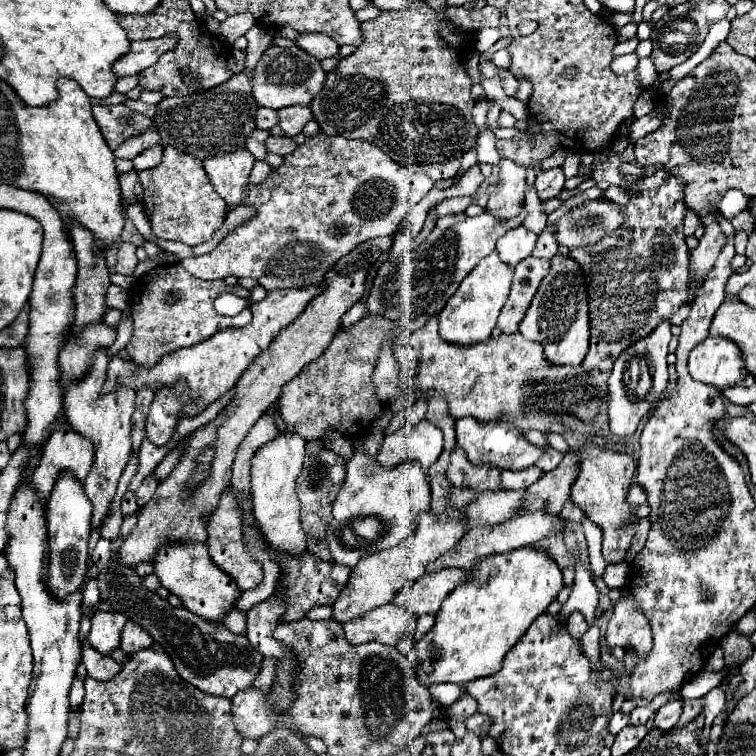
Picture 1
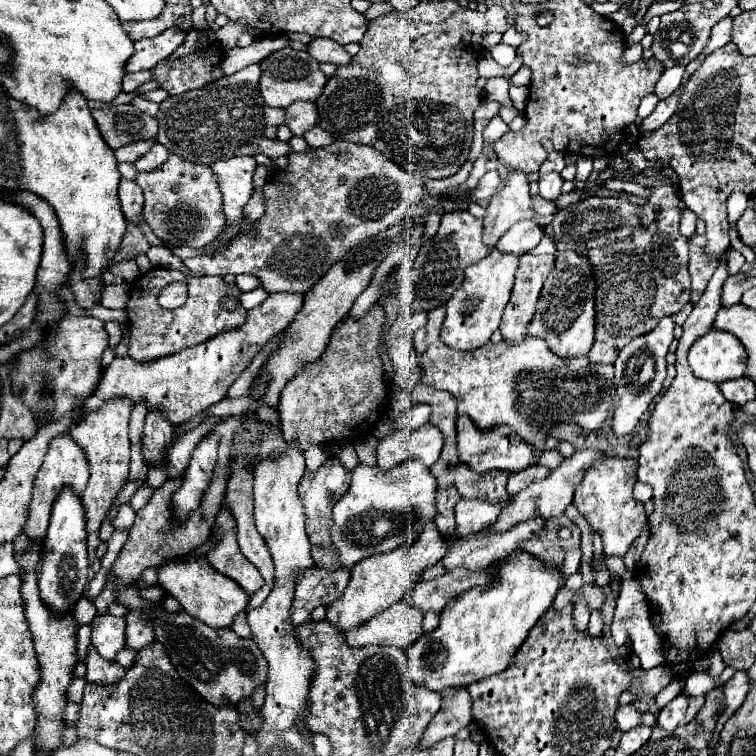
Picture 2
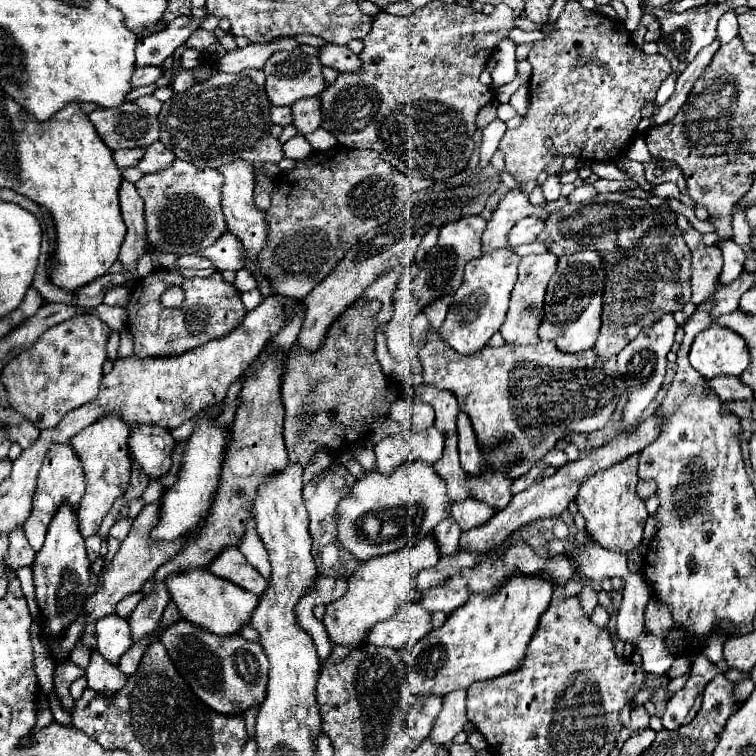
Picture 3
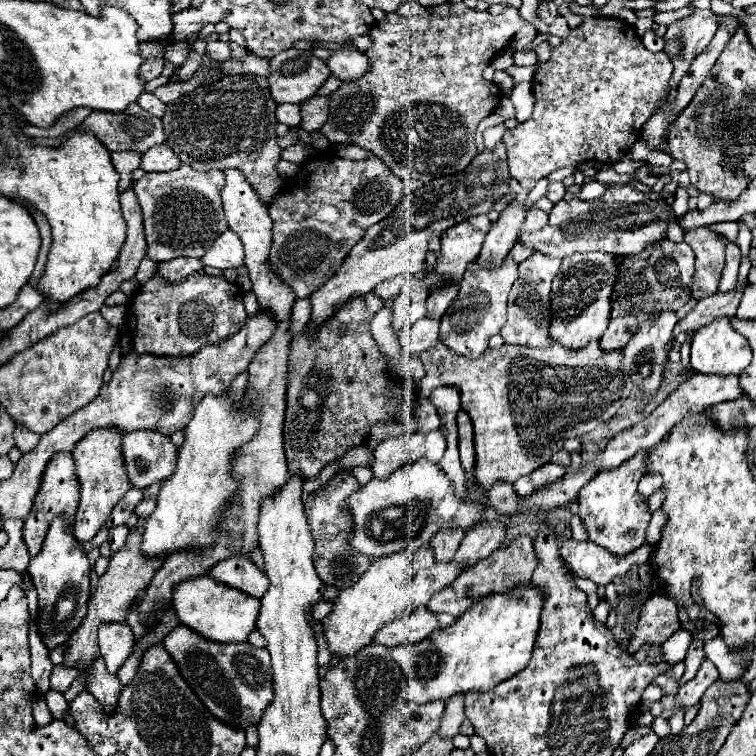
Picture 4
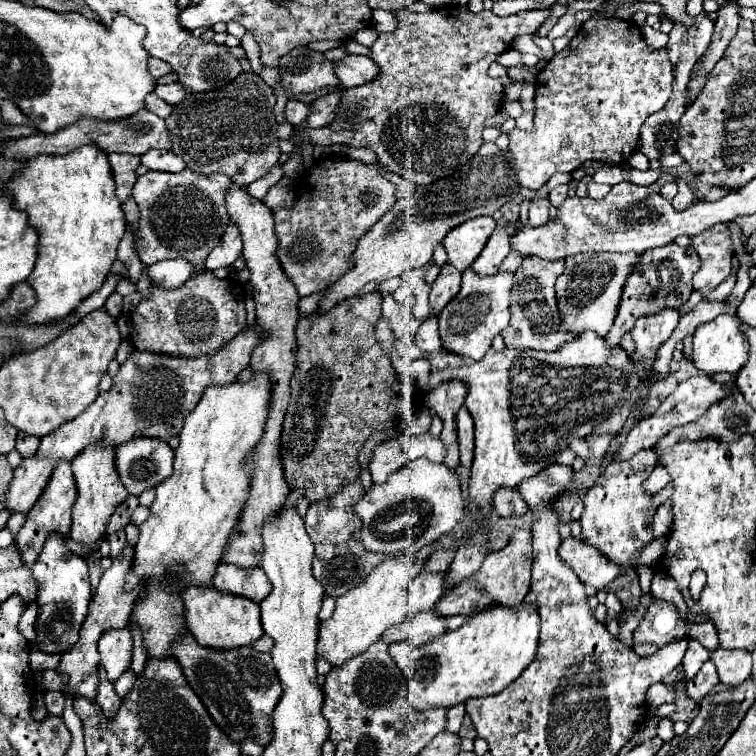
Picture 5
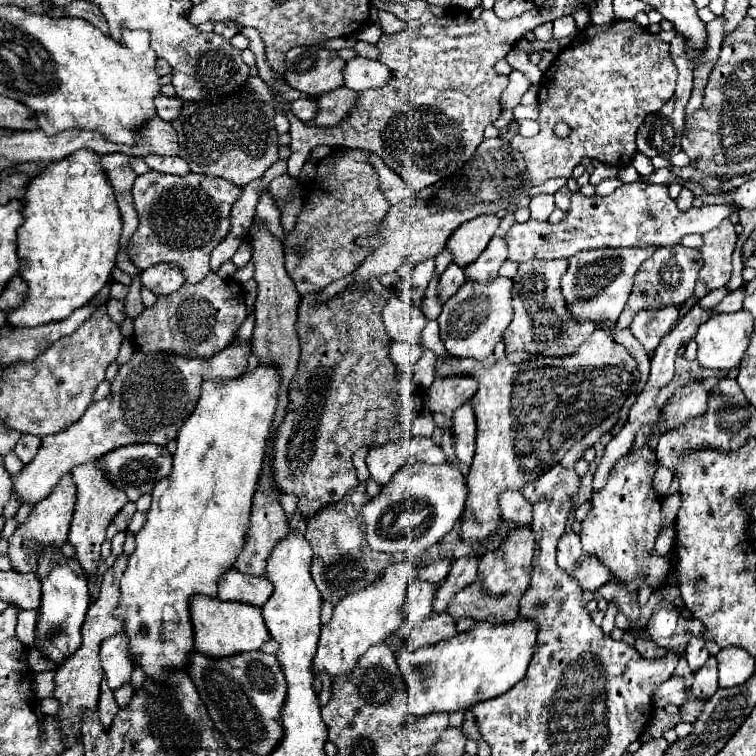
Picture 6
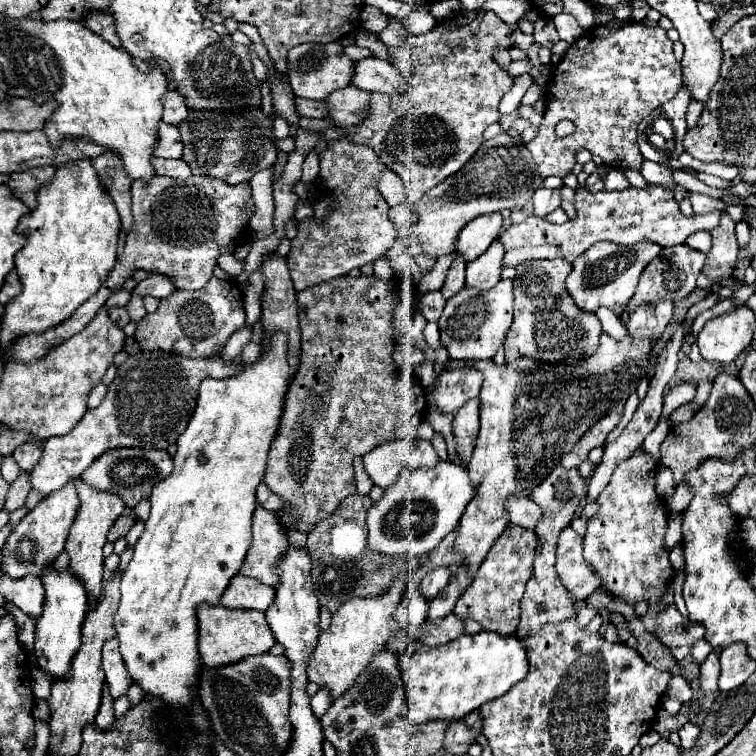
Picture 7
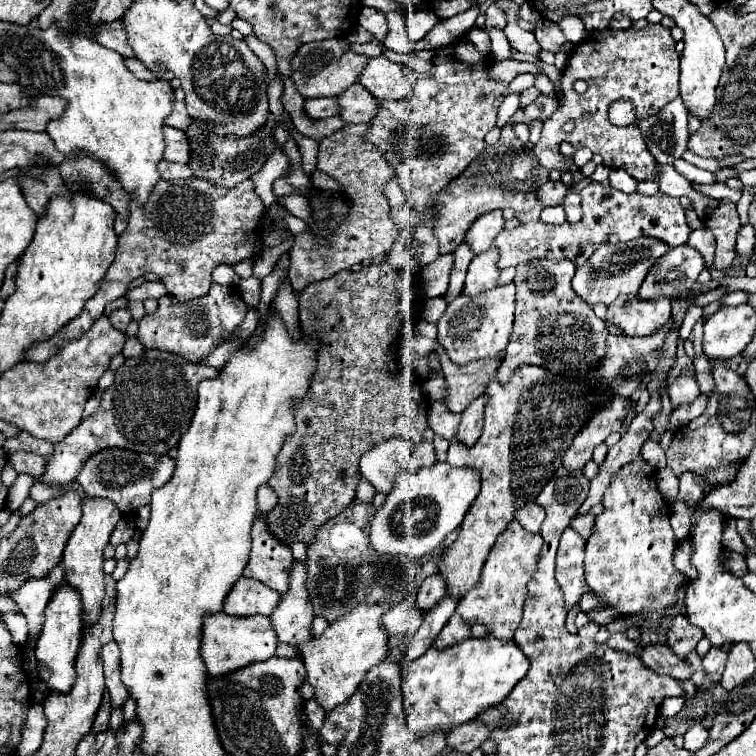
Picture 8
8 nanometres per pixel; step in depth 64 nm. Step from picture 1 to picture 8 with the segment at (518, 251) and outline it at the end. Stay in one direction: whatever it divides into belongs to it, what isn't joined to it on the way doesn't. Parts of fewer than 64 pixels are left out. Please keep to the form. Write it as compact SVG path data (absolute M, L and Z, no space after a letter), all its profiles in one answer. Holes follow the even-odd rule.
M546 182L540 186L538 190L538 204L542 208L548 208L548 206L558 206L562 204L564 196L566 196L566 186L562 182Z

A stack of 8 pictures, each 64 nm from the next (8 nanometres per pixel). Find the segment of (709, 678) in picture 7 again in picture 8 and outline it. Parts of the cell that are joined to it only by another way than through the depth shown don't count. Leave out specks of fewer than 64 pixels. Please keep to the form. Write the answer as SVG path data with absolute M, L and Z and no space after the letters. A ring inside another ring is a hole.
M710 648L710 652L702 658L702 664L704 664L704 670L706 670L706 676L712 680L712 682L718 682L722 678L722 672L724 672L724 664L726 664L726 650L722 648Z

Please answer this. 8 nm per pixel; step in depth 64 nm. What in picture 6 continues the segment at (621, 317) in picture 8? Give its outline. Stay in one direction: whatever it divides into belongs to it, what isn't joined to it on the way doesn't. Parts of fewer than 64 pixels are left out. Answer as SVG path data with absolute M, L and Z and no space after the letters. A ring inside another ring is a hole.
M666 306L660 310L642 310L630 324L630 332L644 346L646 354L652 356L656 346L670 334L672 326L678 322L678 308Z

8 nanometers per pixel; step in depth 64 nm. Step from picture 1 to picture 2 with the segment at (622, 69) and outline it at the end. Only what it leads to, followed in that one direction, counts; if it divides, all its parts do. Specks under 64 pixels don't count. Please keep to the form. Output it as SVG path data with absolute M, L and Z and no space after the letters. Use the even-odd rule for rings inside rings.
M636 44L636 46L632 46L632 48L628 48L626 52L624 52L624 56L622 56L622 66L630 66L630 64L634 64L634 62L638 62L642 58L642 46L640 44Z

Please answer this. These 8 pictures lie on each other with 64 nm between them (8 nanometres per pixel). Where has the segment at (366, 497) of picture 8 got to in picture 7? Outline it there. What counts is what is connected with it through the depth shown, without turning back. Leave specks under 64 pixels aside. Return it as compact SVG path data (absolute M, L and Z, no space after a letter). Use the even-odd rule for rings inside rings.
M362 456L354 460L354 472L356 472L356 484L358 484L358 492L360 494L368 494L372 488L372 480L366 476L366 470L362 468Z

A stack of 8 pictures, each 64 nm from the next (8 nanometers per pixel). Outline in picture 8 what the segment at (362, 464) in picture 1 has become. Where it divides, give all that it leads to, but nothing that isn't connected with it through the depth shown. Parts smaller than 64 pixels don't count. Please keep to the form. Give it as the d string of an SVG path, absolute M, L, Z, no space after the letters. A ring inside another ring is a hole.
M436 462L424 468L424 474L416 480L416 472L402 472L386 496L386 502L376 510L370 520L370 544L382 554L406 554L410 558L422 558L436 550L446 534L456 530L481 488L480 475L468 467L450 466L448 462Z

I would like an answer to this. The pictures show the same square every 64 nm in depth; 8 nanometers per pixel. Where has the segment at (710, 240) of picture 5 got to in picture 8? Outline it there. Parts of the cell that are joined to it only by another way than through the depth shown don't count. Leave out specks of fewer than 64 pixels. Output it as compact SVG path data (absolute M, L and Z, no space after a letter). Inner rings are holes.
M720 202L720 206L714 210L714 214L708 218L706 224L714 238L716 238L716 254L714 254L714 268L720 272L726 272L736 254L736 232L741 227L736 206L732 202Z

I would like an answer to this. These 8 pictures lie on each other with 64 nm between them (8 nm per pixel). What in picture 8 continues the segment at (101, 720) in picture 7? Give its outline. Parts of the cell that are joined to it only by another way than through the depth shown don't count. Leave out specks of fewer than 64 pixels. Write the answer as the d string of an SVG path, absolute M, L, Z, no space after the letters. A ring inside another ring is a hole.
M107 689L104 691L102 702L104 704L100 706L100 710L96 714L96 720L94 720L94 726L92 726L94 732L104 732L108 728L108 724L110 724L110 710L112 710L112 706L110 706L110 695Z

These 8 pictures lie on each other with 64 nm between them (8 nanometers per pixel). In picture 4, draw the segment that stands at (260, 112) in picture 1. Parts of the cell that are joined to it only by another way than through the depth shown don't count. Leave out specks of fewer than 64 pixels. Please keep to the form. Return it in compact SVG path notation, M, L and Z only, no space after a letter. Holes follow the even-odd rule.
M280 104L276 108L276 120L288 126L300 124L300 106L298 104Z

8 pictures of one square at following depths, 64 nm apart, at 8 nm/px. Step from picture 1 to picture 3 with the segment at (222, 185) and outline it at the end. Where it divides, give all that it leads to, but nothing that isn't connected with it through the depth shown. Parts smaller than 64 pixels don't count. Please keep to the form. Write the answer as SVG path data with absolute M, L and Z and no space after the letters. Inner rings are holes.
M240 160L240 162L230 162L218 168L218 172L224 176L224 186L222 186L222 208L224 208L224 216L226 216L226 224L228 224L228 232L234 234L236 238L242 240L244 248L248 250L248 270L256 276L258 280L258 288L262 290L264 296L270 296L272 290L268 286L268 282L262 278L262 274L256 270L254 260L256 254L264 248L264 240L266 240L266 220L264 220L264 212L256 210L254 206L254 174L252 174L252 166L248 166L248 162Z

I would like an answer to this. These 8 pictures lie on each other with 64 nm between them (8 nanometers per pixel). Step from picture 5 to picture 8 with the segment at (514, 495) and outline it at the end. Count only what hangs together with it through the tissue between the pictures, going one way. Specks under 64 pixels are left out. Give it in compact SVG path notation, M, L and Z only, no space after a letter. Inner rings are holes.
M526 502L522 508L518 508L518 510L514 512L514 518L516 518L516 520L522 524L522 528L528 530L528 532L538 532L544 516L546 516L546 514L544 514L544 508L538 506L538 504L534 504L534 502Z

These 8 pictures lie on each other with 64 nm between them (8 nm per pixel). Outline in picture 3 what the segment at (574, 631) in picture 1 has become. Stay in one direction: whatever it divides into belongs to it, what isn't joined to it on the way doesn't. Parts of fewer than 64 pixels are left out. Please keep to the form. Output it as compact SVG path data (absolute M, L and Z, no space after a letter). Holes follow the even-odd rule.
M584 588L580 594L578 594L578 598L580 598L580 606L582 606L582 610L584 610L584 614L586 616L590 616L592 614L592 610L596 608L596 592L592 590L592 588Z

